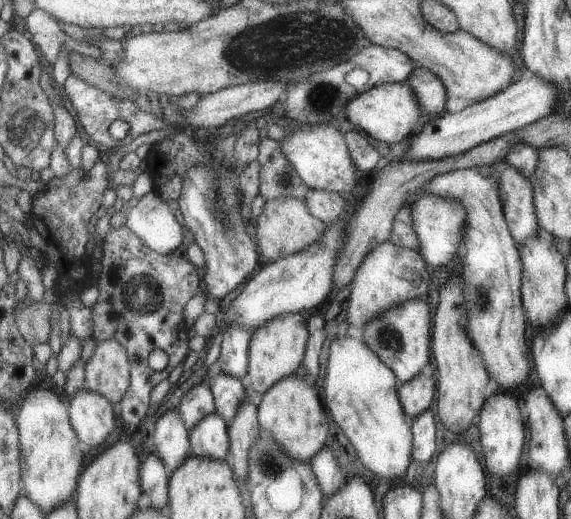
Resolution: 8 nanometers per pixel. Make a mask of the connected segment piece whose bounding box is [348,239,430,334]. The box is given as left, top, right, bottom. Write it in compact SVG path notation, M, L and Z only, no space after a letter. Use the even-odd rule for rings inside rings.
M390 239L378 243L368 254L363 256L361 265L356 269L350 288L349 322L354 334L361 334L365 324L373 319L380 311L389 309L397 304L404 303L408 299L425 298L428 294L428 282L430 282L430 268L421 257L418 250L412 250L397 244ZM413 268L421 276L417 283L408 282L404 278L404 269Z

